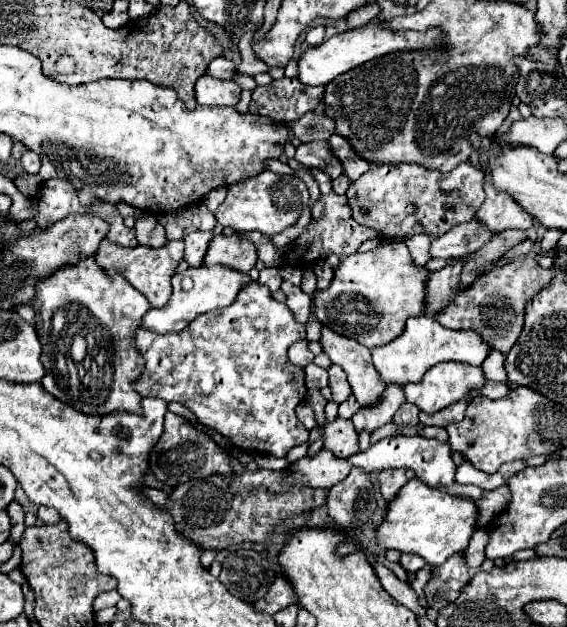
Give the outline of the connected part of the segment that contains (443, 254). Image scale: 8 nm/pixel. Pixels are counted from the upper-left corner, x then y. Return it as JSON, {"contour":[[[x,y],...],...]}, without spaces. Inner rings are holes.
{"contour":[[[471,219],[469,223],[461,223],[453,227],[453,231],[447,231],[439,239],[435,239],[431,247],[431,257],[441,257],[441,259],[465,257],[483,247],[485,243],[489,243],[491,237],[493,235],[489,235],[485,227],[481,227],[475,219]]]}

